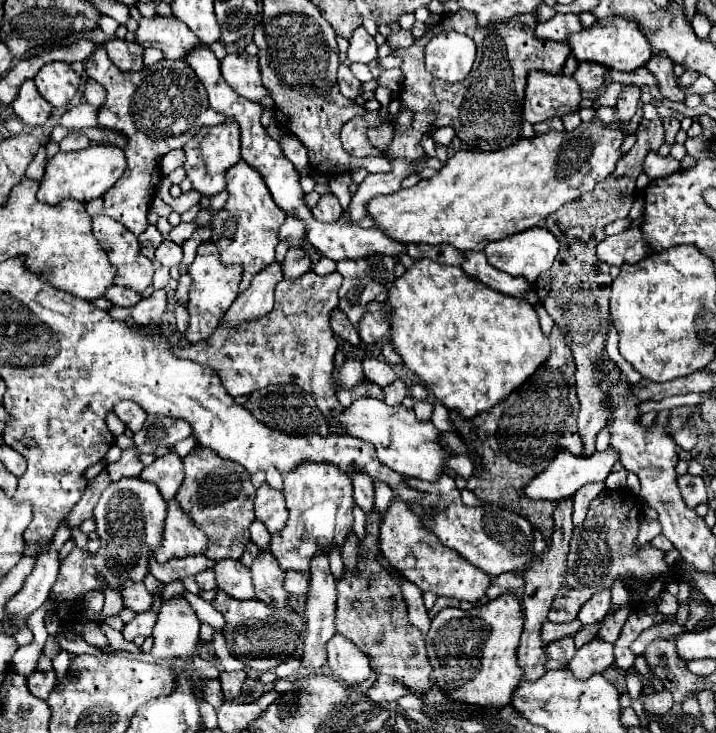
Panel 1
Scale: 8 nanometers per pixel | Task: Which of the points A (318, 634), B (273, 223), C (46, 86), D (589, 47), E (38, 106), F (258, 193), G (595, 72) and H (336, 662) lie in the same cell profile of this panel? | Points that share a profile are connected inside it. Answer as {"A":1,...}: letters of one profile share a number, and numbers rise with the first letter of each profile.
{"A":1,"B":2,"C":3,"D":4,"E":5,"F":2,"G":6,"H":7}

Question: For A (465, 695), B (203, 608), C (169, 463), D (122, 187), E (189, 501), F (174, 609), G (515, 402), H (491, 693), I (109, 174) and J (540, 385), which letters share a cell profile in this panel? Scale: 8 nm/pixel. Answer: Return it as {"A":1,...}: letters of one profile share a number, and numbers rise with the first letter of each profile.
{"A":1,"B":2,"C":3,"D":4,"E":5,"F":6,"G":7,"H":1,"I":8,"J":7}

